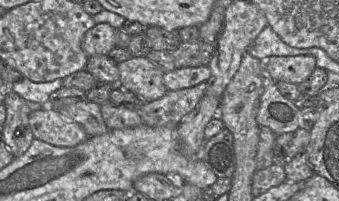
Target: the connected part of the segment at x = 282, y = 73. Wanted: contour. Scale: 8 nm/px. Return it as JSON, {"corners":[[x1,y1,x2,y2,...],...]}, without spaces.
{"corners":[[311,55,270,56,262,60,265,74,275,82,285,81,298,85,316,68,316,59]]}

